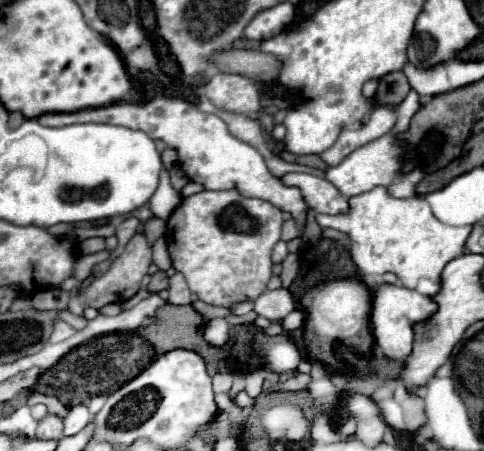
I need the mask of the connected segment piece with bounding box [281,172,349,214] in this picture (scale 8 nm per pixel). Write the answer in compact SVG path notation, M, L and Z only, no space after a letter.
M287 174L281 178L283 184L295 186L301 190L305 202L321 214L347 214L349 212L349 202L341 192L325 178L317 178L313 174Z

